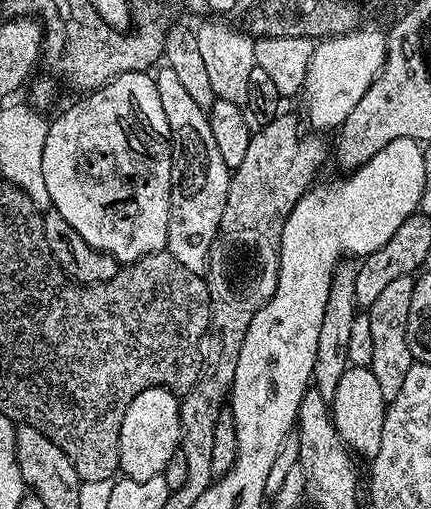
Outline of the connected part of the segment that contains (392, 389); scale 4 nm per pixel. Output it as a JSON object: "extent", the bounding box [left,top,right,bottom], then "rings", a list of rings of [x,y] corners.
{"extent":[368,276,414,403],"rings":[[[400,276],[384,287],[384,292],[376,296],[376,300],[368,308],[370,327],[372,328],[372,364],[369,366],[376,376],[377,383],[383,392],[386,403],[396,400],[396,392],[404,384],[404,376],[408,376],[408,368],[414,366],[414,357],[408,348],[408,308],[412,308],[412,288],[414,278]]]}

